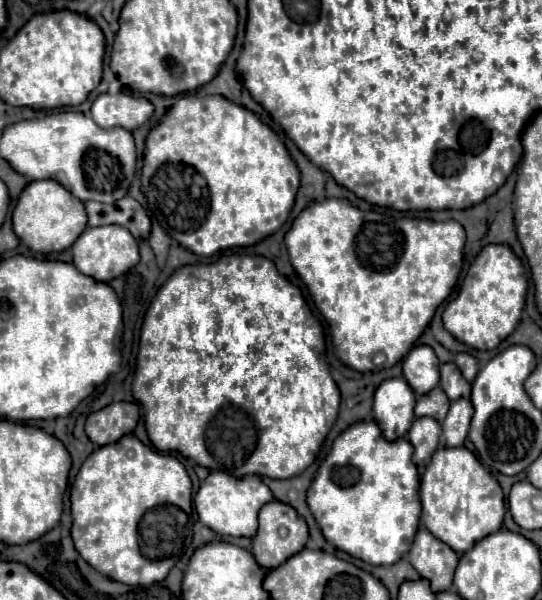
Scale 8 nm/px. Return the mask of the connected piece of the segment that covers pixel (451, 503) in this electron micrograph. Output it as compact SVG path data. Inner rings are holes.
M464 446L438 448L422 474L420 484L422 524L454 552L470 550L478 540L502 528L504 494L498 480L478 462L478 458Z

